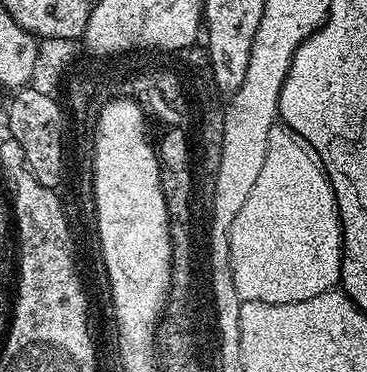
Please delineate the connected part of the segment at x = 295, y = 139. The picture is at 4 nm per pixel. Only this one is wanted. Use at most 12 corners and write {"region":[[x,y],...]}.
{"region":[[290,125],[228,227],[243,300],[340,284],[344,229],[320,156]]}

